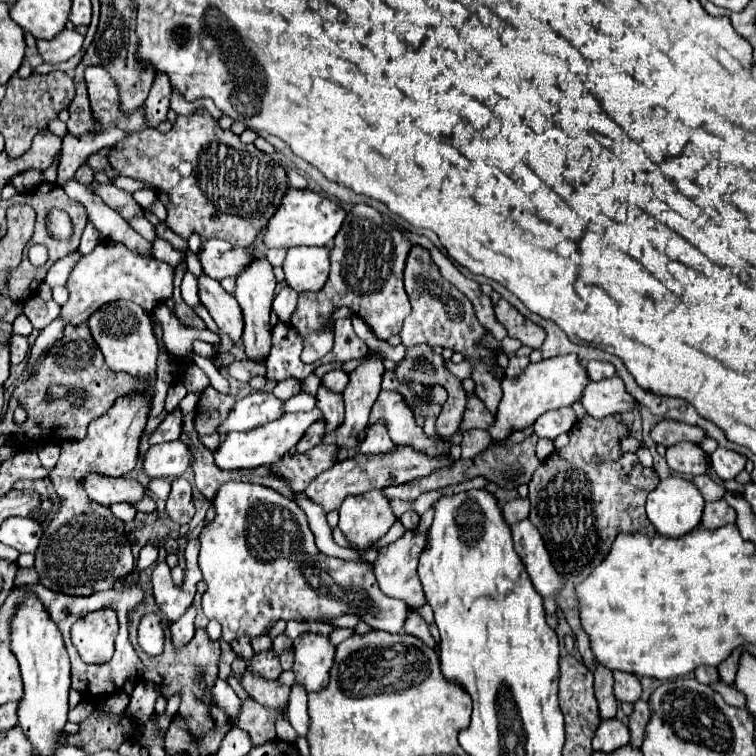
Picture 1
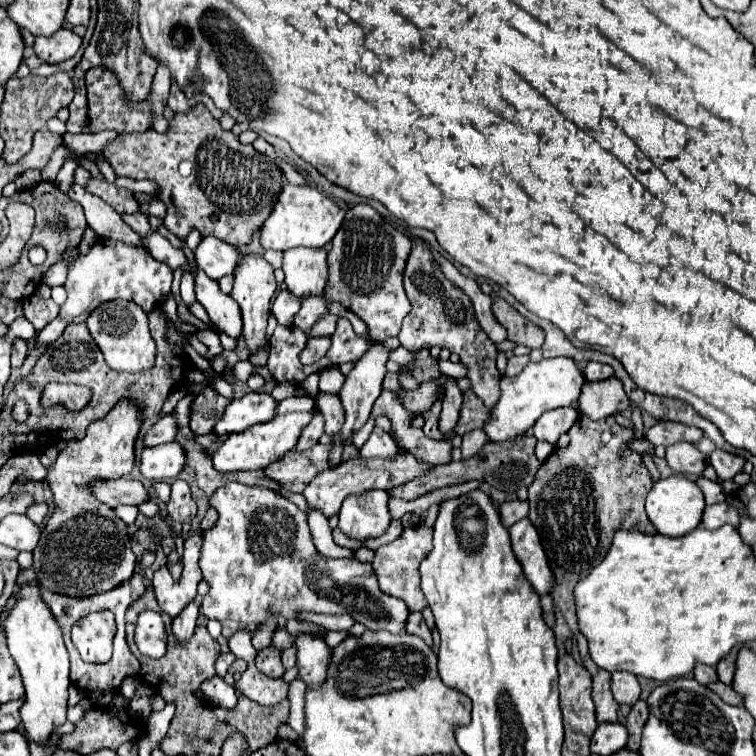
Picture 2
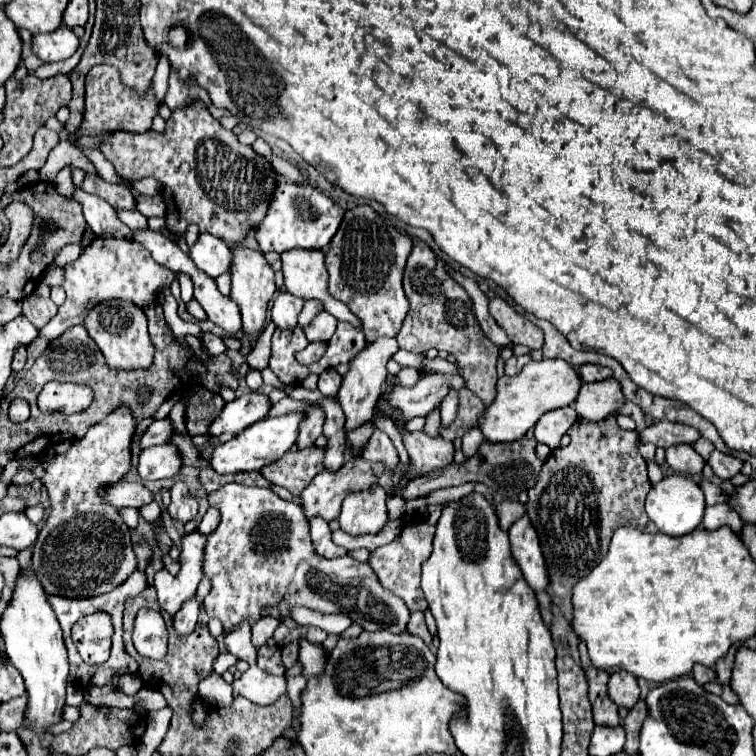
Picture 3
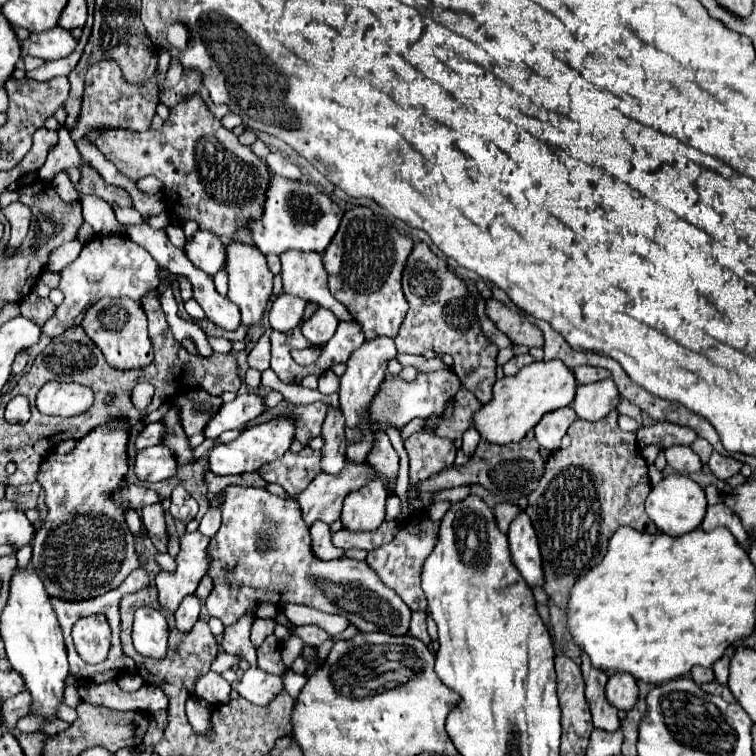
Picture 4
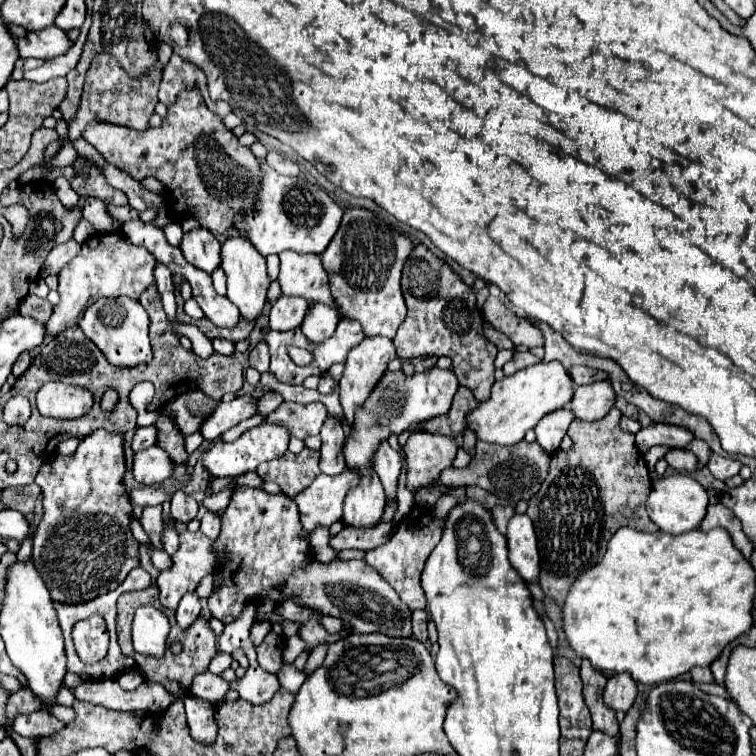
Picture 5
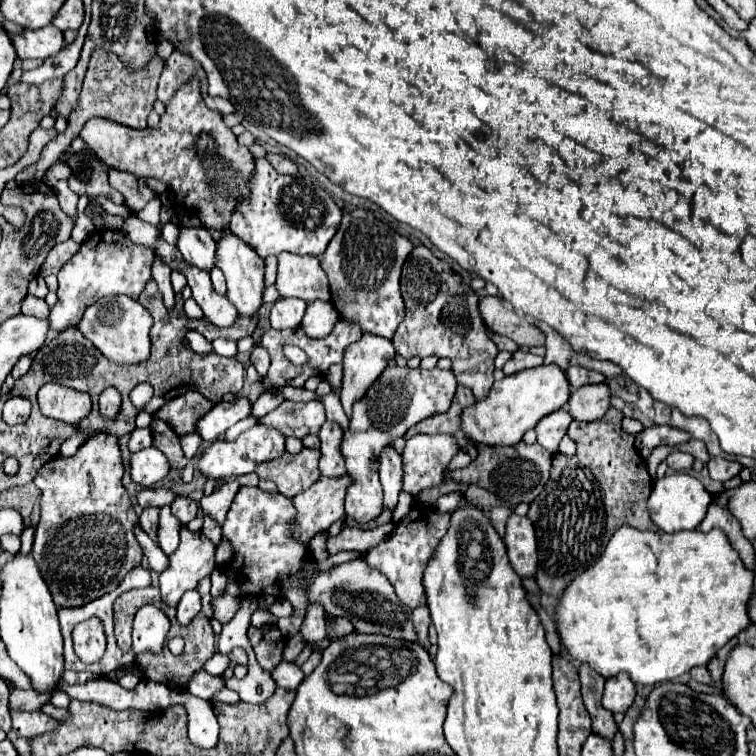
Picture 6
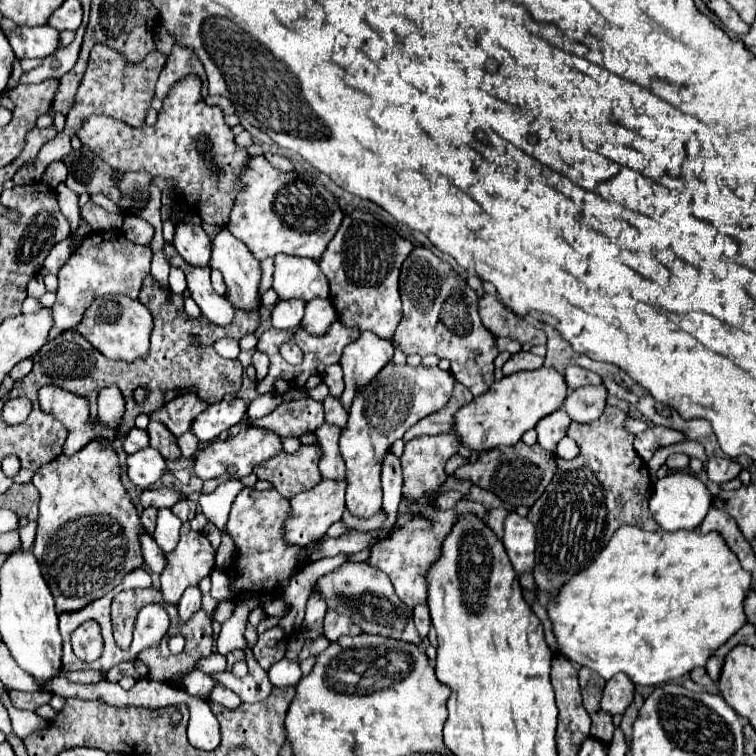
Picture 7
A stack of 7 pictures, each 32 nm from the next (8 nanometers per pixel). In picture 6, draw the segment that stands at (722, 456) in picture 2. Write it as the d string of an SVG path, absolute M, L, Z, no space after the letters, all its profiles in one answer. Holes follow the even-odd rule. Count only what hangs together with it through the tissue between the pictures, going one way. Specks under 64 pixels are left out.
M712 456L710 462L708 462L710 478L712 478L712 480L718 480L718 482L726 482L726 480L738 476L740 470L742 470L742 464L740 464L740 462L724 460L724 458L720 458L720 456Z

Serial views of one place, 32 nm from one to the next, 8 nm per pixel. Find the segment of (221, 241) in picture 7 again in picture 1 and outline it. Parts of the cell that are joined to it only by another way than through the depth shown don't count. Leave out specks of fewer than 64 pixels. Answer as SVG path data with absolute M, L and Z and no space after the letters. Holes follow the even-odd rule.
M252 258L250 264L236 276L234 298L238 300L242 314L244 314L242 340L246 346L248 360L258 360L258 358L268 354L268 348L270 348L270 324L268 324L268 320L270 320L270 306L272 306L274 290L276 290L276 278L274 278L270 262L264 258Z

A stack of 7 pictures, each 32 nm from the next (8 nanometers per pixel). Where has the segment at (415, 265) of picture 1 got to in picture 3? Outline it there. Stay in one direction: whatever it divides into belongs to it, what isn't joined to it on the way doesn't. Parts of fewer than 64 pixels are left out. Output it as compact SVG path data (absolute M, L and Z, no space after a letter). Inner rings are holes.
M416 242L408 256L408 264L404 268L404 292L410 302L410 312L396 336L398 348L414 354L422 354L430 348L454 354L458 358L458 374L464 378L466 388L472 390L484 406L488 406L496 396L496 360L500 350L484 336L474 314L472 298L446 272L444 262L424 242Z

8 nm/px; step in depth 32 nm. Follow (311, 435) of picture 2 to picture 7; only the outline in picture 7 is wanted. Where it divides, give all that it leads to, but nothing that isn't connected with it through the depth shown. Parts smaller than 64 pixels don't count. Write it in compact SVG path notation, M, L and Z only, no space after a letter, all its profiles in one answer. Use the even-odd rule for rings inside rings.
M300 398L288 404L280 404L272 414L250 422L254 428L273 430L280 436L302 436L314 432L316 426L324 424L324 406L322 402Z

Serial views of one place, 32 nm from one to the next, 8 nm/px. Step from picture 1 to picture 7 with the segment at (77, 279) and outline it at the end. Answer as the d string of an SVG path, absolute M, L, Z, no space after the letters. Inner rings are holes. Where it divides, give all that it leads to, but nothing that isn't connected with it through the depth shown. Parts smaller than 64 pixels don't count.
M104 230L90 232L82 246L70 256L70 260L60 268L58 280L58 300L52 308L54 326L62 326L62 330L70 330L80 324L86 308L104 294L128 294L130 298L138 298L142 288L142 280L150 274L152 252L148 246L140 246L130 242L120 230Z

